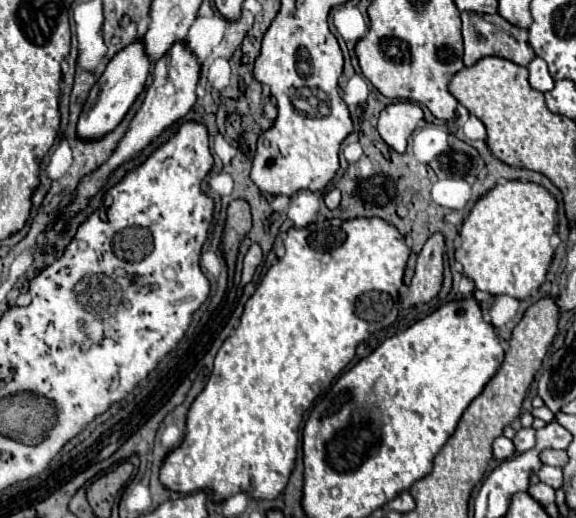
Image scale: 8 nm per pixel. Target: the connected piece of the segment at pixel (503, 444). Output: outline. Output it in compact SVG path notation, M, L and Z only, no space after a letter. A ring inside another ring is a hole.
M500 435L498 439L494 439L494 457L496 459L504 461L504 459L512 457L514 453L516 453L516 449L514 449L514 445L512 445L512 441L508 437Z

